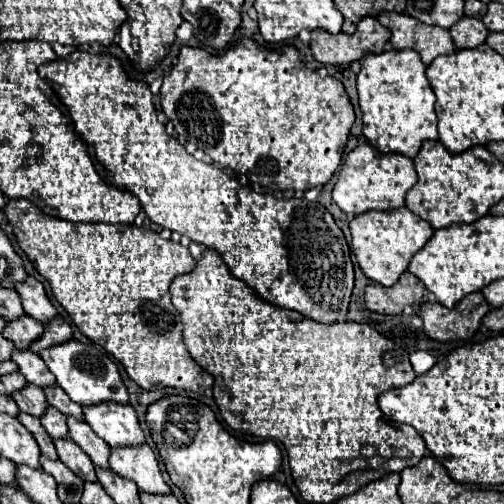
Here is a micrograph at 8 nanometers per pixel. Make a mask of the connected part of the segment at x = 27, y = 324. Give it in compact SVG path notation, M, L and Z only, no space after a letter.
M24 316L24 320L8 322L2 334L14 342L16 350L28 350L30 344L42 336L42 332L44 332L42 322L34 320L32 316Z

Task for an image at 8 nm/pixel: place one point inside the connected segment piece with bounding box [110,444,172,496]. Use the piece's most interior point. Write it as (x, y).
(140, 465)

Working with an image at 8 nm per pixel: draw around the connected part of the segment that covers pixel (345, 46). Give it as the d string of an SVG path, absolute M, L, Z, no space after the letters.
M364 16L358 22L354 34L330 34L326 30L312 30L310 48L318 62L342 66L360 60L366 52L382 52L388 40L388 28L384 28L374 16Z

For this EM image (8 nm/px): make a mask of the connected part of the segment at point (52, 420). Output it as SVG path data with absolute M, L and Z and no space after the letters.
M48 408L48 412L42 416L42 426L46 428L46 432L52 438L68 438L68 424L66 424L66 416L62 412L58 412L56 408Z

